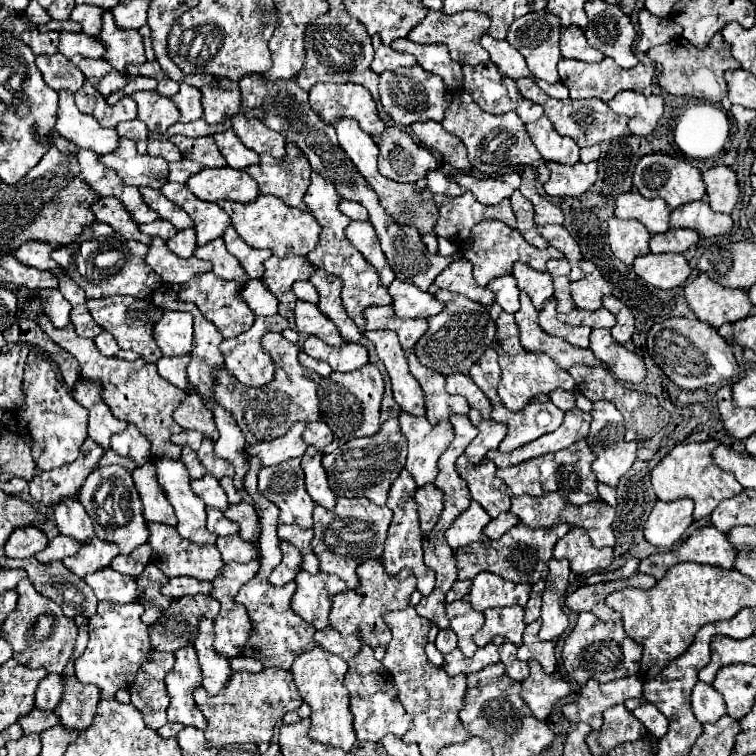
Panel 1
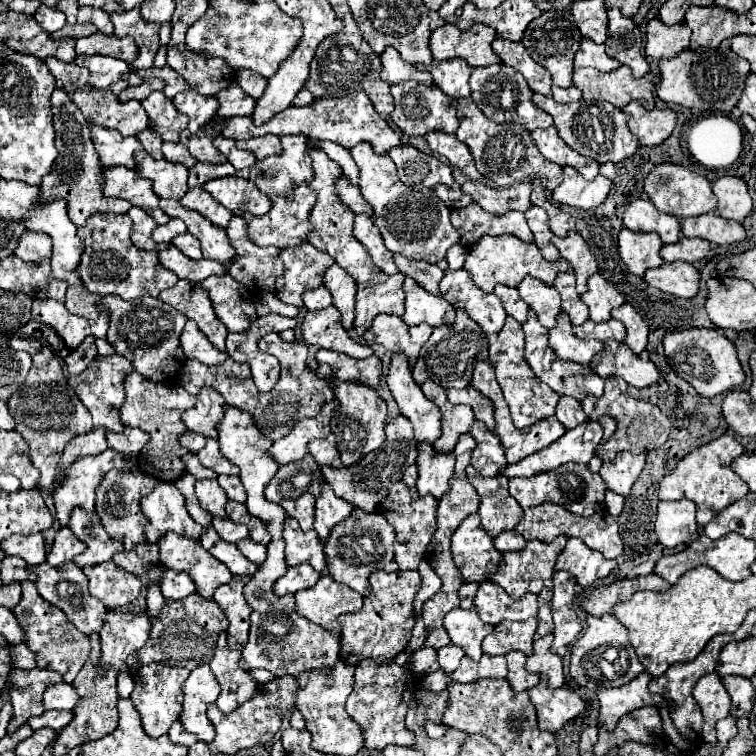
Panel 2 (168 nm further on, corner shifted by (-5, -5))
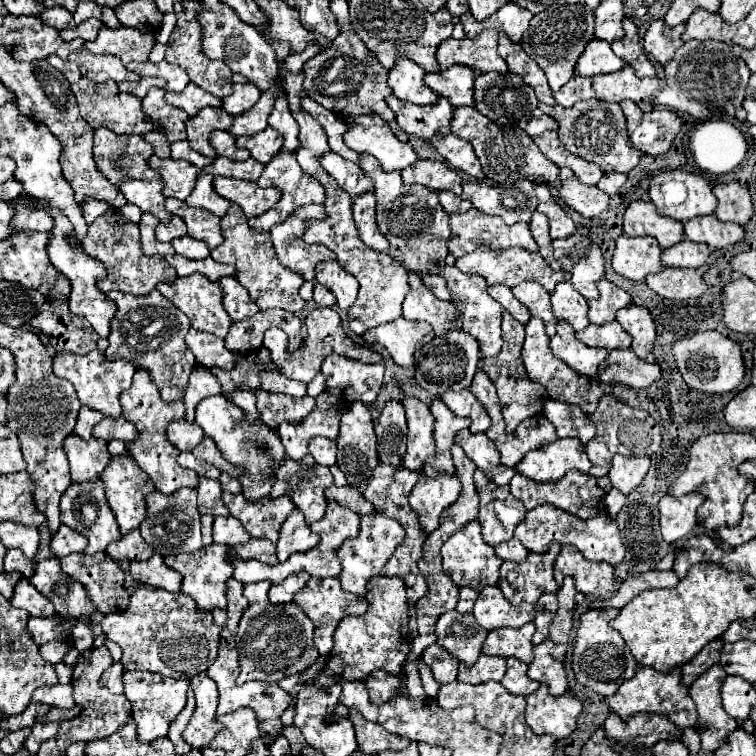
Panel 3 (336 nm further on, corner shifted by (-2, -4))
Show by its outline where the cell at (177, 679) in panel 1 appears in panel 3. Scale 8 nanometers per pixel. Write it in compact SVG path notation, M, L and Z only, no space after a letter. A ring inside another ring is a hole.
M206 673L192 677L190 685L196 693L196 711L194 711L188 727L184 729L182 737L190 747L204 749L210 745L214 735L220 733L220 729L224 729L224 725L220 725L216 721L219 693L216 683Z

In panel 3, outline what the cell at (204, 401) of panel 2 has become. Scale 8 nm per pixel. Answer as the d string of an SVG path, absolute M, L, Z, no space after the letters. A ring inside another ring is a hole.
M196 365L190 373L190 383L184 395L184 405L186 405L186 421L194 421L194 409L196 403L200 403L204 397L212 397L212 395L220 395L222 387L218 383L218 379L212 375L210 369L206 369L204 365Z

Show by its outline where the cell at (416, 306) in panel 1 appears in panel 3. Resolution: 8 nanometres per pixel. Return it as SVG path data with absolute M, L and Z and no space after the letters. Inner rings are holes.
M410 273L410 293L402 305L402 317L408 321L426 321L436 335L446 335L452 329L462 329L460 311L452 301L440 301L426 289L416 273Z

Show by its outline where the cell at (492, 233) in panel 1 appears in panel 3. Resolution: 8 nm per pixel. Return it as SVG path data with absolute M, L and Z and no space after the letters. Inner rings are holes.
M476 249L472 253L466 253L464 257L456 259L456 267L462 271L462 273L476 273L476 275L482 275L486 279L488 285L492 283L500 283L500 285L506 285L510 289L514 289L516 285L520 285L522 281L538 281L548 293L554 291L556 283L560 281L570 281L568 273L564 271L552 271L550 265L544 261L544 257L540 257L540 253L528 253L524 249L506 249L504 253L490 253L490 249Z

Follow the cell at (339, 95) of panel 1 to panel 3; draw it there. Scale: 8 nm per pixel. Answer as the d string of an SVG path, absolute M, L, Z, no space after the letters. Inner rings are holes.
M360 115L356 121L348 121L348 135L344 135L344 141L358 153L374 155L384 171L402 171L418 159L416 151L408 143L402 143L390 131L388 123L380 121L376 115Z

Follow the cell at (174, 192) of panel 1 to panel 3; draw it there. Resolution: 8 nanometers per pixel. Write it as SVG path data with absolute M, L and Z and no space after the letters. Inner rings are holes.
M204 173L200 175L200 179L196 181L196 187L194 191L190 193L190 197L186 199L186 203L190 207L202 207L202 209L208 209L212 211L214 215L218 217L224 217L226 209L230 207L230 201L220 197L216 191L214 191L214 185L212 185L214 177L210 173Z

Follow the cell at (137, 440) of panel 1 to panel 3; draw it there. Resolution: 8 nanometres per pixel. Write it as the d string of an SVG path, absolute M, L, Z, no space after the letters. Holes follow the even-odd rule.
M104 417L94 429L92 429L92 435L96 439L104 439L104 441L112 441L112 439L120 439L120 441L132 441L136 439L136 427L124 419L124 417L118 417L118 419L112 419L112 417Z

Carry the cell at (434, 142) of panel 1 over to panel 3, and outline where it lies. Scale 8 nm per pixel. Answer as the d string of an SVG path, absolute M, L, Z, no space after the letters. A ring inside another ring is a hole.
M436 135L430 141L450 167L454 167L458 171L464 171L474 179L484 179L480 161L478 161L472 145L466 139L460 139L456 135L446 135L446 137Z

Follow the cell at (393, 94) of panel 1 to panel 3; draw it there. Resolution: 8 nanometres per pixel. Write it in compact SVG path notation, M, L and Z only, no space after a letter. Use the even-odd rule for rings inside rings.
M390 95L388 105L394 109L400 129L408 135L430 139L436 133L450 133L450 119L454 107L448 99L440 99L436 105L412 105Z

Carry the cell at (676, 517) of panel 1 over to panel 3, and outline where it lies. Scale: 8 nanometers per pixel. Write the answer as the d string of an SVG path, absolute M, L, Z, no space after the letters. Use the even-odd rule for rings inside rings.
M688 493L682 497L672 497L672 495L662 497L658 507L662 515L660 529L664 541L674 543L686 537L688 533L692 533L696 525L696 509L702 503L704 503L704 495L700 497L700 493Z

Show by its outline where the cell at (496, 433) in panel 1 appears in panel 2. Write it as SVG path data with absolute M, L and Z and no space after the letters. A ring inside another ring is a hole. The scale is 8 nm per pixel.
M475 420L469 434L477 442L473 456L471 456L473 468L481 476L487 476L487 478L499 474L499 470L503 466L507 466L507 460L505 460L505 454L503 454L503 444L501 444L499 436L493 430L489 430L487 426L483 426L483 422L479 422L479 420Z

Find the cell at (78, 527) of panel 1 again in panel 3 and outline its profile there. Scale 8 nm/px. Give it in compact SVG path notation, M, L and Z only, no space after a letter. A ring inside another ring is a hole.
M70 433L64 439L64 451L70 461L72 483L84 483L100 477L106 469L112 455L106 449L106 441L100 439L80 439L76 433Z

